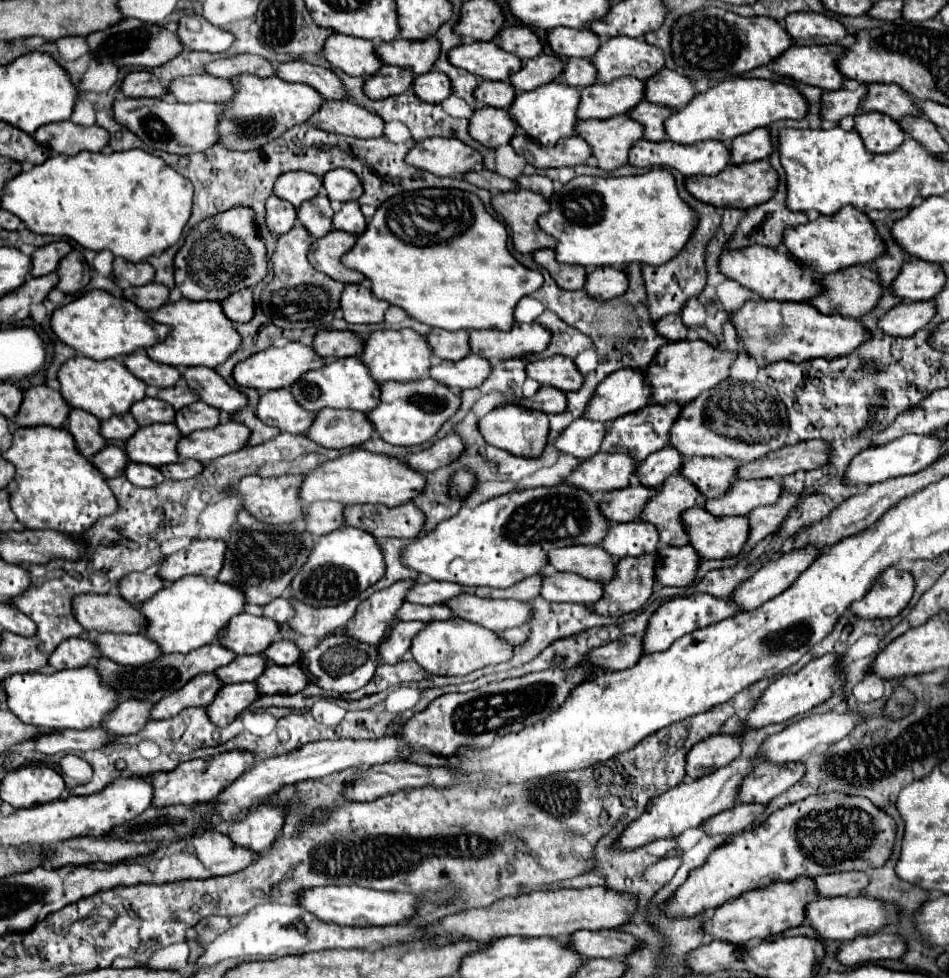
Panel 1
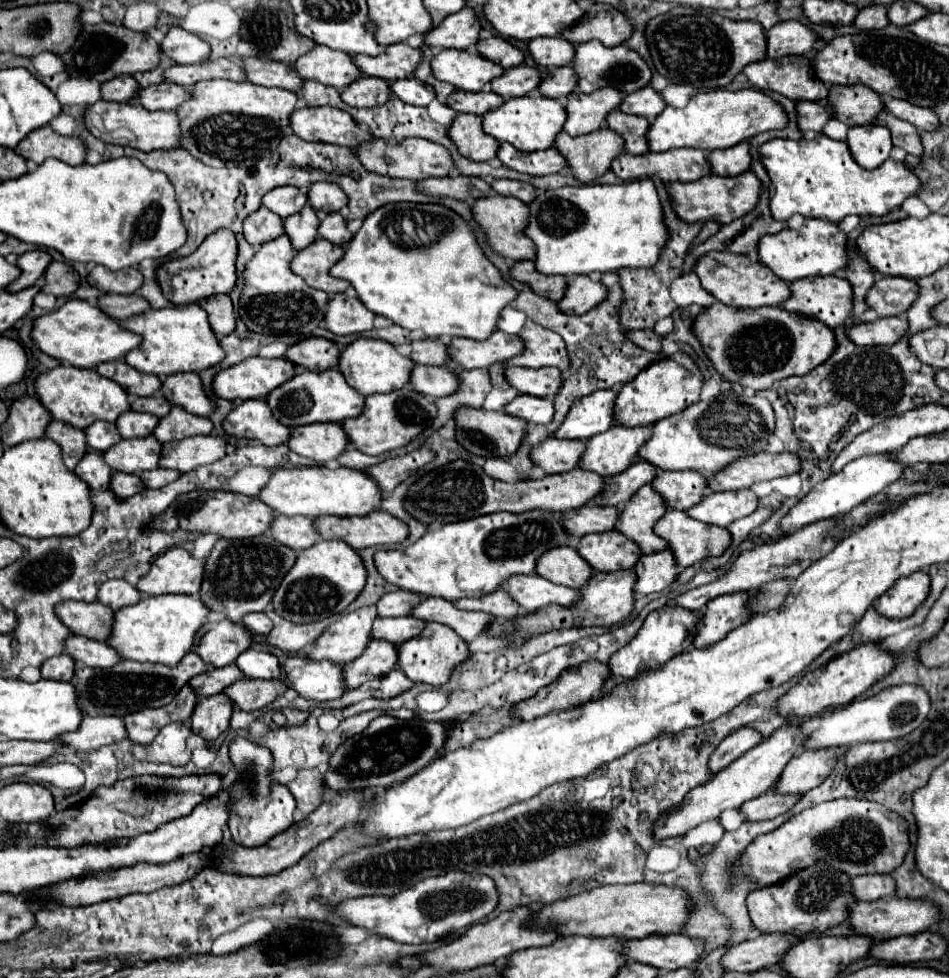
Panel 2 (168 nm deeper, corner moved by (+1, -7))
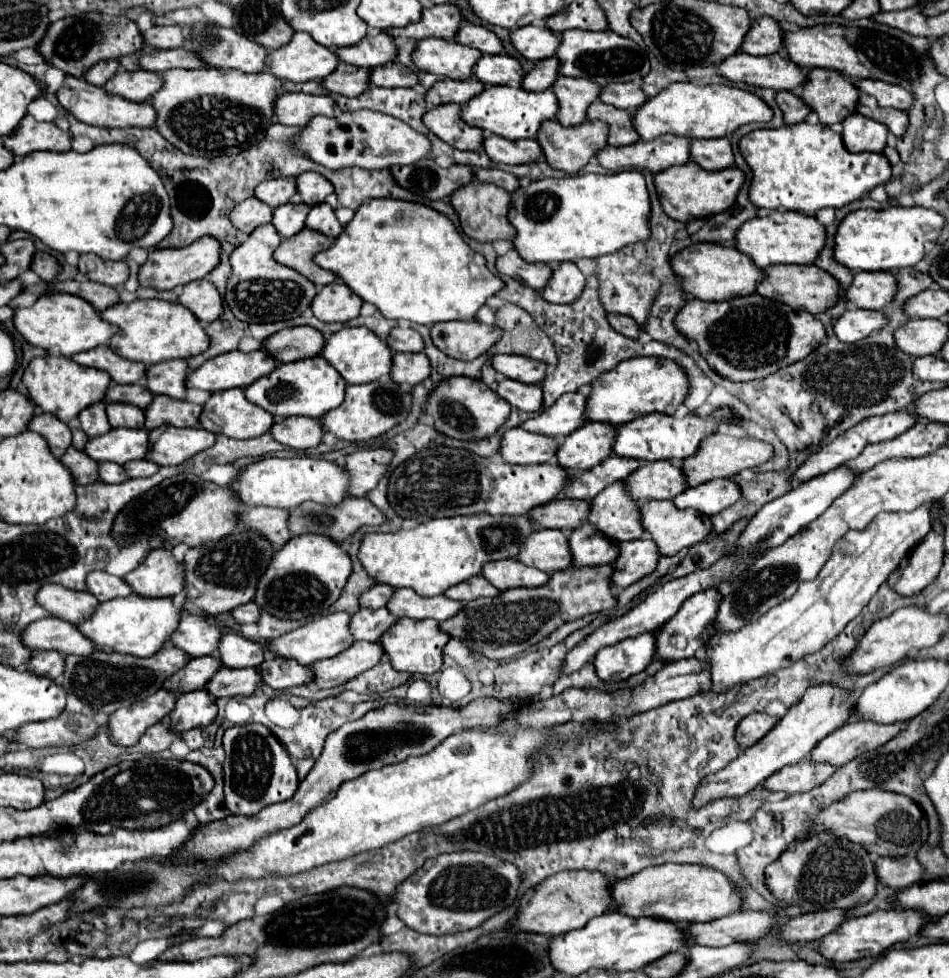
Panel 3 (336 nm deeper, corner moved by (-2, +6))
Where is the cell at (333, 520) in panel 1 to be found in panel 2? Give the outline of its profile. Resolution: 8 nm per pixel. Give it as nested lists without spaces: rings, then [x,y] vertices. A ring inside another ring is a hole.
[[[277,515],[271,521],[269,527],[271,535],[275,541],[279,541],[285,547],[291,547],[295,551],[311,547],[313,543],[317,543],[321,537],[313,531],[313,519],[289,519],[285,515]]]

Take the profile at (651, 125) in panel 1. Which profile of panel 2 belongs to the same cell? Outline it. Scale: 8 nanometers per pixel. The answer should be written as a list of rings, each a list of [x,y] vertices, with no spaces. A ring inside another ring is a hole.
[[[611,111],[607,115],[607,127],[613,129],[615,133],[619,133],[623,137],[623,145],[625,151],[631,155],[641,155],[647,153],[647,139],[645,133],[649,129],[649,121],[643,117],[633,117],[633,115],[625,115],[621,111]]]

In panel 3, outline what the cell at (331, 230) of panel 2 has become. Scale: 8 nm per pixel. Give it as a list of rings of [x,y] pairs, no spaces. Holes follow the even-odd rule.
[[[322,202],[320,206],[314,206],[306,218],[306,226],[312,230],[318,230],[330,238],[338,238],[344,230],[344,226],[338,222],[334,208],[328,202]]]

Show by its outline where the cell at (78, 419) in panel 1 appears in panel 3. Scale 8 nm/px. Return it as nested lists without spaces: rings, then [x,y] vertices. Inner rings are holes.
[[[36,414],[30,420],[30,430],[34,428],[34,432],[42,434],[48,442],[50,442],[50,450],[52,454],[56,454],[56,458],[62,458],[64,452],[68,450],[68,446],[72,446],[72,430],[68,428],[68,424],[60,422],[54,414]]]

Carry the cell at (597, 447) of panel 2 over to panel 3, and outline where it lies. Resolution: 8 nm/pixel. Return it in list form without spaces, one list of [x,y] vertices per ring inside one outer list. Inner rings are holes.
[[[586,422],[582,428],[566,436],[566,440],[558,448],[558,464],[564,468],[570,468],[572,472],[588,470],[592,466],[598,466],[604,458],[612,454],[612,438],[616,438],[616,426],[608,424],[604,426],[602,422]]]

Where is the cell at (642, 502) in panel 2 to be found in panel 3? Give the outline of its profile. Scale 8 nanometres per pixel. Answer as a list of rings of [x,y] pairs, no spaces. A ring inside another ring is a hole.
[[[614,482],[592,502],[588,522],[592,522],[610,540],[640,540],[648,536],[640,522],[640,504],[626,490],[626,482]]]

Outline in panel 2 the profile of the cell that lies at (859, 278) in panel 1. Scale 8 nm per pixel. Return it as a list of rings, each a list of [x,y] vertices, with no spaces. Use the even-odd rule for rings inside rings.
[[[813,277],[813,279],[797,279],[793,283],[789,283],[789,299],[785,303],[781,303],[779,307],[797,315],[805,315],[811,319],[817,319],[821,323],[825,323],[829,329],[835,329],[839,325],[843,325],[849,317],[851,317],[851,287],[849,281],[839,279],[839,277]]]

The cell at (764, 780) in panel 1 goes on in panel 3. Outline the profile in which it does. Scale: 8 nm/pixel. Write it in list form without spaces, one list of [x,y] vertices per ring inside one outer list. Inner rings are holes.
[[[850,722],[822,738],[810,752],[810,762],[844,766],[852,758],[874,750],[894,738],[902,724],[876,724],[876,722]]]

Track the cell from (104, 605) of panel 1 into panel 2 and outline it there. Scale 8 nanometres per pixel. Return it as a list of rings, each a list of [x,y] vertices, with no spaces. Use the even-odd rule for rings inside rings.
[[[63,601],[57,603],[55,615],[59,621],[77,635],[105,641],[111,631],[113,623],[113,611],[105,607],[103,603],[81,603],[81,601]]]

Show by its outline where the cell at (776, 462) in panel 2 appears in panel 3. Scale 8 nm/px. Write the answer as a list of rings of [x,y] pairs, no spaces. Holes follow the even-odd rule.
[[[714,434],[710,438],[704,438],[700,444],[698,452],[682,462],[684,474],[688,478],[690,486],[698,486],[702,482],[714,480],[714,478],[734,478],[746,468],[756,468],[768,460],[772,460],[774,450],[772,444],[762,442],[758,438],[736,438],[736,436],[726,436],[726,434]]]

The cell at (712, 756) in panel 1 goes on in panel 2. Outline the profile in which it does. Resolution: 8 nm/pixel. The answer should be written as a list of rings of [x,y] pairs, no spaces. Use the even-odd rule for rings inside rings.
[[[741,727],[727,735],[725,741],[717,747],[717,753],[713,753],[713,759],[709,761],[709,767],[713,773],[719,773],[727,765],[731,765],[735,759],[739,759],[743,753],[747,753],[751,747],[761,743],[763,735],[751,727]]]

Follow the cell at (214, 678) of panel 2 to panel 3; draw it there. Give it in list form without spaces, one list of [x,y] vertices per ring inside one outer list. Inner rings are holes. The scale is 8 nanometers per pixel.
[[[216,656],[192,658],[180,672],[176,672],[172,678],[168,678],[168,682],[164,682],[164,688],[172,690],[176,694],[200,690],[218,672],[220,666],[222,666],[222,662]]]

